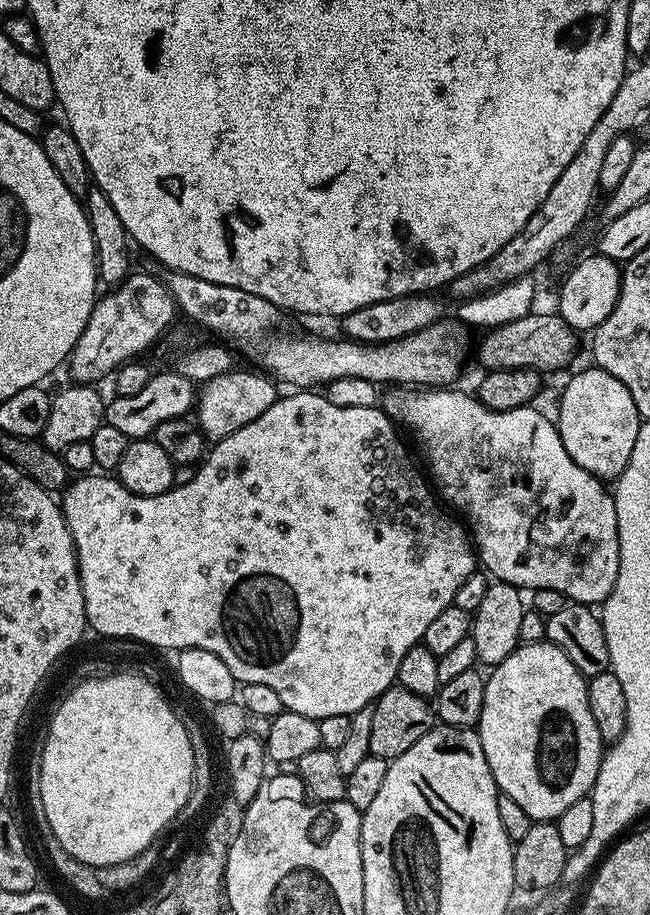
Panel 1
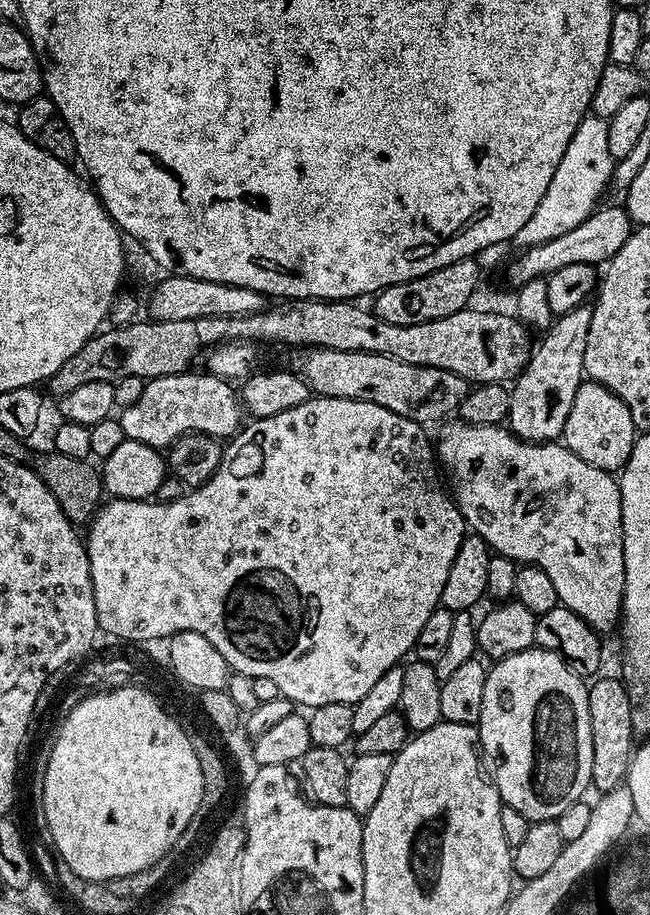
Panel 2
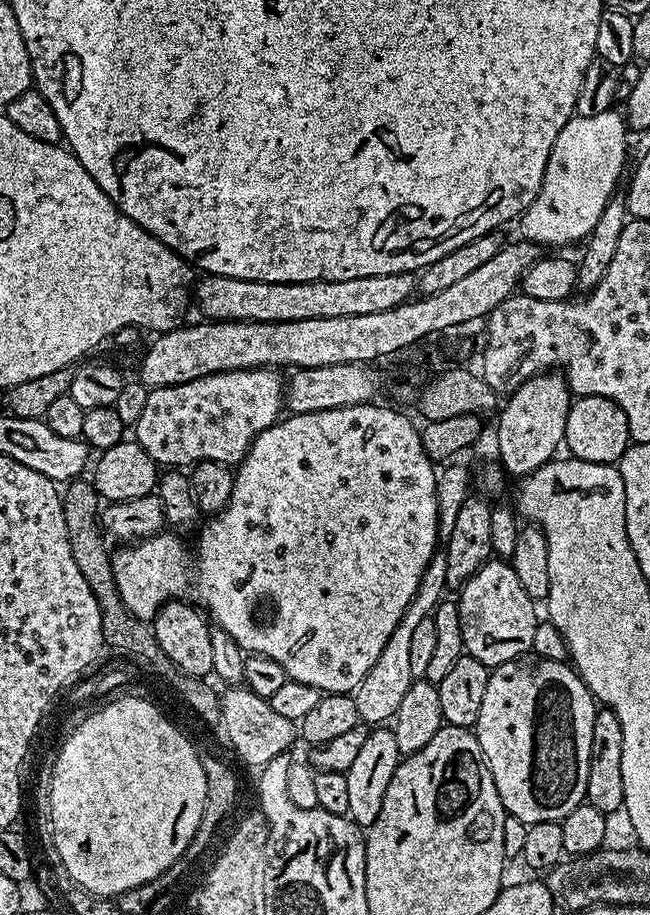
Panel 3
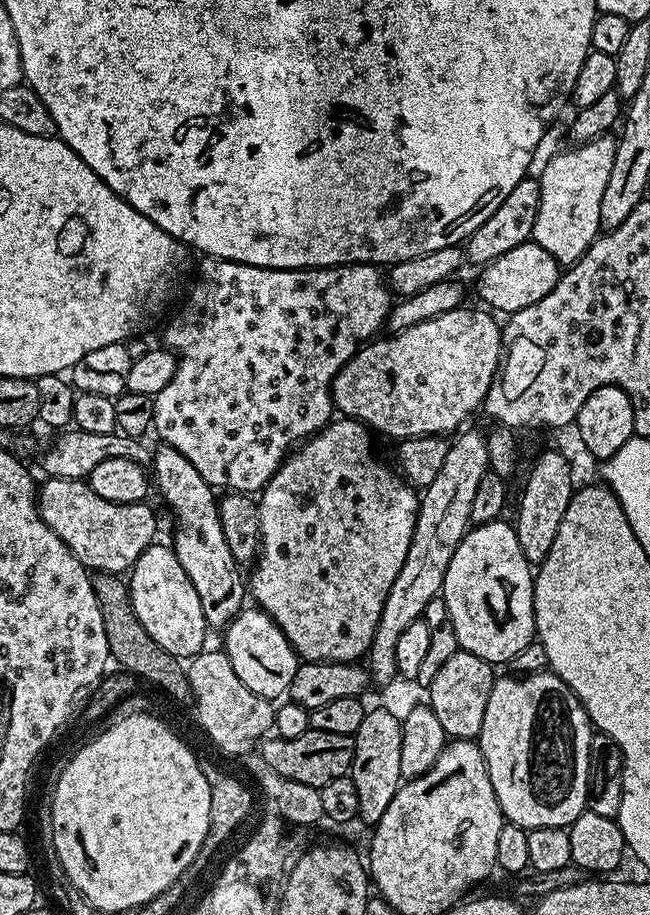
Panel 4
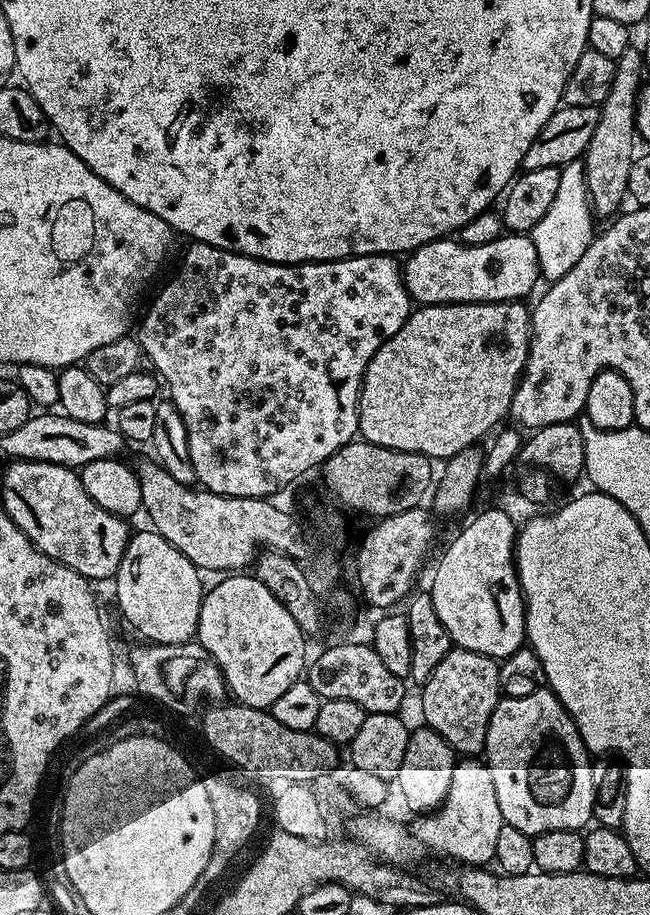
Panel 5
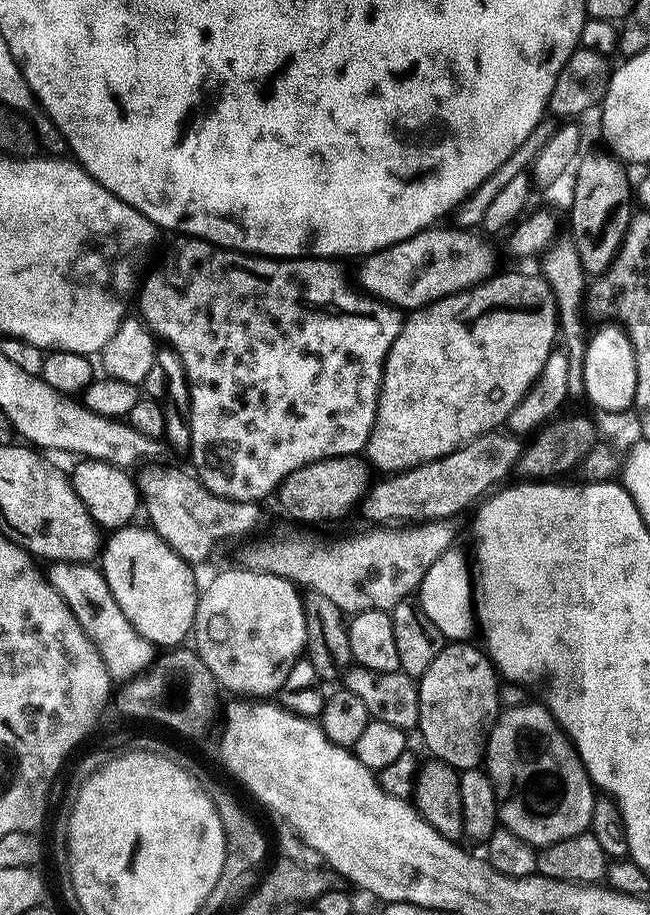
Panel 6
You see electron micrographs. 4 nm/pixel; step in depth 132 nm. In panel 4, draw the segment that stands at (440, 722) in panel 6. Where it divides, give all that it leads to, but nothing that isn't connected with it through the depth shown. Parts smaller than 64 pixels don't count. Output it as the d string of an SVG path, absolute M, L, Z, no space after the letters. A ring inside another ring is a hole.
M466 651L454 654L438 670L434 682L426 690L426 700L442 722L445 737L452 740L475 741L482 730L482 718L486 718L486 702L490 702L490 690L494 683L493 665Z

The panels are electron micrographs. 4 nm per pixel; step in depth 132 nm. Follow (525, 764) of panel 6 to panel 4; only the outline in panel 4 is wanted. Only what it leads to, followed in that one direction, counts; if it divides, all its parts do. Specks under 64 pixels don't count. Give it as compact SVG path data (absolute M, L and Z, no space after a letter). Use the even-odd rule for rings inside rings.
M555 672L497 679L478 743L505 821L525 830L571 826L588 803L589 739L588 711Z

